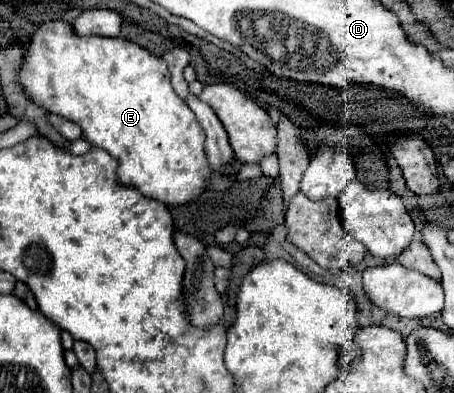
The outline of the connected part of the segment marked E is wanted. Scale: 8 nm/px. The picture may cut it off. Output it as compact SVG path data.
M49 21L37 29L31 43L27 45L19 83L37 105L45 107L49 113L75 121L91 145L105 149L117 159L119 185L133 185L143 197L171 205L195 201L207 189L213 169L205 155L205 135L201 137L203 129L197 123L195 113L171 87L165 61L151 55L141 45L125 39L77 37L69 23Z

